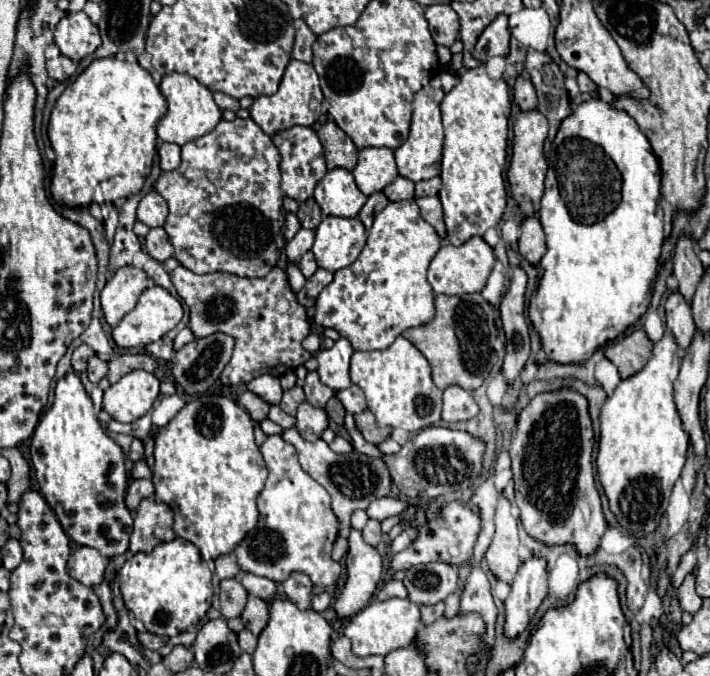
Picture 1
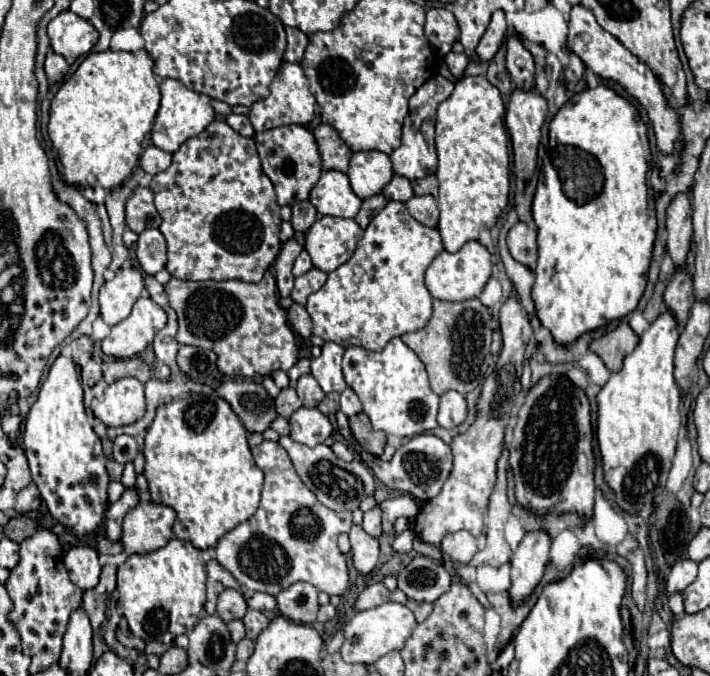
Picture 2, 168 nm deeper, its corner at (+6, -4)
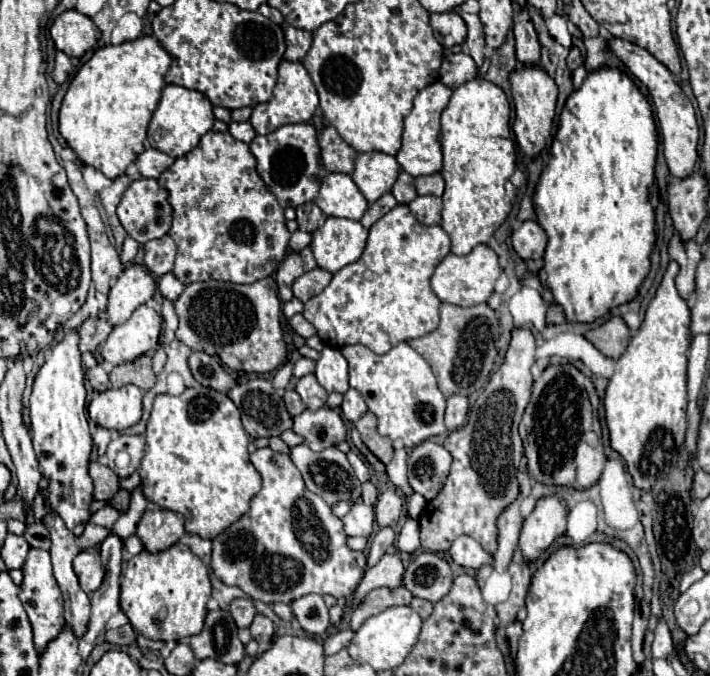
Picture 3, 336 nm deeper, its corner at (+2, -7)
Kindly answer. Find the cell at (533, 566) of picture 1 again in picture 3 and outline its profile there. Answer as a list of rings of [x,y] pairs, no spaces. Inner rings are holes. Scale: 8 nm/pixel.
[[[557,497],[541,499],[533,513],[525,519],[519,539],[519,549],[527,563],[537,561],[543,551],[547,551],[557,537],[565,533],[567,509]]]

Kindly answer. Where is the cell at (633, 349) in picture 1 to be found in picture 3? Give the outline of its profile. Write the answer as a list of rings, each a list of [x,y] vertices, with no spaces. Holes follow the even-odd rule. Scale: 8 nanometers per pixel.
[[[613,317],[601,327],[587,331],[585,339],[589,339],[605,357],[619,359],[631,341],[631,331],[621,317]]]

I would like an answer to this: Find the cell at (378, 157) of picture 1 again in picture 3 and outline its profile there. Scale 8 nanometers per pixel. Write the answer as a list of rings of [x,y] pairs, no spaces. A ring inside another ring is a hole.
[[[361,153],[355,159],[353,181],[363,197],[373,205],[381,195],[389,193],[399,175],[399,165],[393,155],[387,153]]]

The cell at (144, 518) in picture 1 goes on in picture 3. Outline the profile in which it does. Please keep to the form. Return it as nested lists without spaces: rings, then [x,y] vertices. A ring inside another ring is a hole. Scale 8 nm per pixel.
[[[149,509],[137,523],[135,535],[141,539],[145,549],[155,555],[169,549],[185,535],[183,523],[185,519],[181,513],[173,513],[169,509]]]

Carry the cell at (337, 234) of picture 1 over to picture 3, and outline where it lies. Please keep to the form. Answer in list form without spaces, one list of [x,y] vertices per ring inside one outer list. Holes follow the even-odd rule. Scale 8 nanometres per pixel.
[[[329,217],[313,233],[311,249],[321,269],[337,273],[339,269],[361,257],[365,241],[367,241],[367,229],[359,221]]]

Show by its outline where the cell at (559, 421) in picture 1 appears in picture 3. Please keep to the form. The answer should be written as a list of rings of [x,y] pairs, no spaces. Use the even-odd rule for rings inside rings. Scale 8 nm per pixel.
[[[551,365],[543,371],[533,383],[531,401],[519,425],[531,479],[543,485],[573,487],[579,491],[599,483],[607,459],[603,453],[601,425],[595,405],[599,405],[595,387],[577,367]]]

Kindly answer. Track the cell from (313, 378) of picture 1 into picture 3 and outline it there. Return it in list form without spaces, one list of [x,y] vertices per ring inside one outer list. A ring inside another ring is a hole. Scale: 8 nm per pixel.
[[[305,375],[297,381],[297,393],[309,409],[321,409],[327,401],[327,391],[319,385],[315,375]]]

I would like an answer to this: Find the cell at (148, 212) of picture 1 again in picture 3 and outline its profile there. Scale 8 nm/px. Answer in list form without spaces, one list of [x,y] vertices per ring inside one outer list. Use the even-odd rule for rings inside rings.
[[[155,179],[133,181],[121,197],[117,215],[125,231],[141,245],[167,235],[171,227],[171,205]]]

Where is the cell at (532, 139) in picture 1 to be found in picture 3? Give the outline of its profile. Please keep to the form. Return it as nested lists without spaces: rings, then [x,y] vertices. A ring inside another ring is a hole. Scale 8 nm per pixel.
[[[517,67],[513,71],[511,81],[511,93],[513,93],[513,103],[515,103],[515,121],[513,121],[513,133],[519,143],[519,149],[525,157],[533,159],[539,155],[543,149],[551,127],[553,127],[553,117],[555,117],[555,103],[557,103],[557,85],[555,81],[539,67]]]

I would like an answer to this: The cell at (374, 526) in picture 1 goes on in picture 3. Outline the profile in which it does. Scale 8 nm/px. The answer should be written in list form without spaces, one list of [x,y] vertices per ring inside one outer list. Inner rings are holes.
[[[387,489],[379,495],[377,505],[375,505],[375,517],[379,527],[395,527],[399,517],[405,511],[403,499],[397,495],[395,489]]]

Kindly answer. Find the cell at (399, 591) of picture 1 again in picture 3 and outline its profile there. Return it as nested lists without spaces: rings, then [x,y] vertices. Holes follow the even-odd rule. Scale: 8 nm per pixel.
[[[399,585],[395,589],[373,589],[355,607],[355,611],[351,615],[351,629],[357,631],[367,617],[377,615],[377,613],[381,613],[389,607],[395,607],[395,605],[409,605],[411,599],[413,599],[413,595],[403,585]]]

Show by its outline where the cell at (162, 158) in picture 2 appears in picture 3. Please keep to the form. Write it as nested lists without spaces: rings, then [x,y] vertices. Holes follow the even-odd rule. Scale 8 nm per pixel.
[[[145,149],[139,157],[137,157],[137,167],[139,167],[139,173],[143,177],[149,177],[149,179],[159,179],[159,175],[173,165],[173,157],[161,153],[159,149]]]

